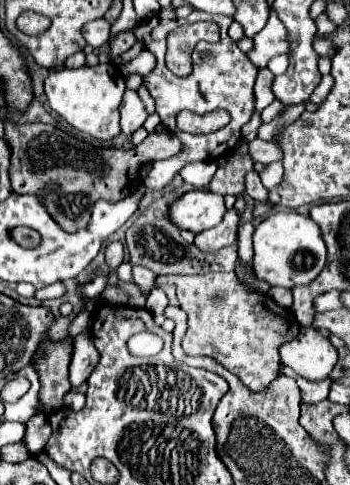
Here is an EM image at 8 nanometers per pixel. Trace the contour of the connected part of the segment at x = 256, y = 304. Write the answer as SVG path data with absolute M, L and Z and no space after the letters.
M236 273L166 275L156 277L156 283L176 285L180 307L188 315L188 331L182 341L182 349L188 355L208 355L220 361L252 391L264 391L280 375L278 349L300 333L300 323L292 319L290 309L272 303L266 293L250 291L238 281Z

